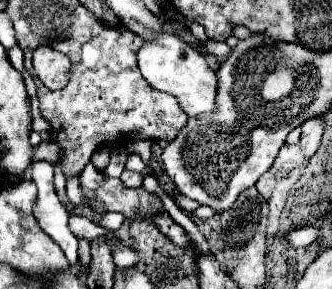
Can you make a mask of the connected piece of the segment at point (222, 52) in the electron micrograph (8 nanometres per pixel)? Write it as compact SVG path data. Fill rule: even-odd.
M208 38L206 42L202 42L202 46L204 46L204 50L206 50L210 56L216 58L218 64L222 64L224 58L228 58L228 54L232 52L232 48L230 48L226 42L216 42L216 40L210 40L210 38Z

